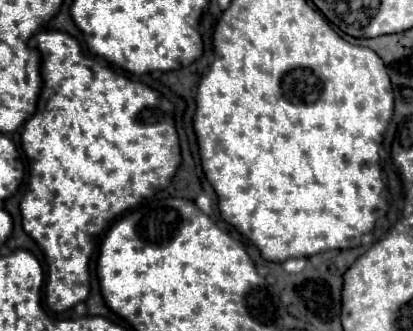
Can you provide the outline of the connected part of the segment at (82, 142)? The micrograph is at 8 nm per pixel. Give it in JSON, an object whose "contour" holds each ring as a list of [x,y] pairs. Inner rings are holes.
{"contour":[[[38,31],[28,45],[42,55],[42,93],[36,113],[22,125],[22,151],[28,159],[28,189],[36,197],[20,201],[22,227],[36,241],[44,253],[48,281],[46,305],[54,313],[76,307],[88,297],[90,273],[88,263],[110,223],[114,223],[128,209],[142,199],[162,191],[180,165],[180,145],[172,123],[174,105],[158,91],[144,83],[132,81],[124,75],[102,67],[96,59],[86,57],[74,37],[62,31]]]}

